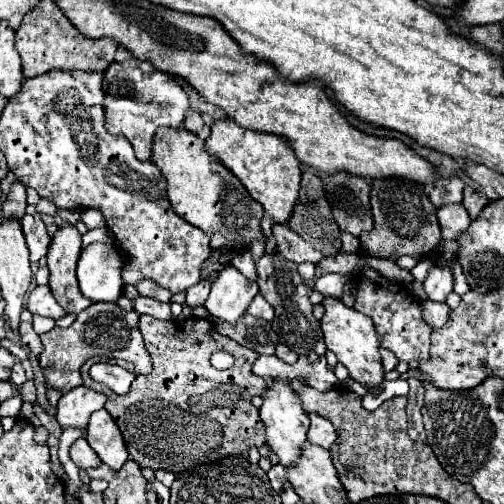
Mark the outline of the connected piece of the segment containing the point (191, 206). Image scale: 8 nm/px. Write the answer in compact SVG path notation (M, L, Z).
M159 127L153 135L151 161L161 169L167 181L167 197L173 211L191 225L203 229L213 249L225 247L231 253L241 253L253 239L265 239L259 227L263 217L261 203L247 193L243 183L217 157L207 153L203 139L195 133Z

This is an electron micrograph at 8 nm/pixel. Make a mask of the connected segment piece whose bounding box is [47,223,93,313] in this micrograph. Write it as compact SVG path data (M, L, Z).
M71 223L61 225L51 239L47 259L51 269L49 287L57 303L67 313L81 313L93 303L91 299L85 299L81 295L81 289L77 287L75 265L79 261L79 253L81 253L81 233Z

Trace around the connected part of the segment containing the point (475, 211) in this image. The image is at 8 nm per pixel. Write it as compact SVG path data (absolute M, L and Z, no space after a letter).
M473 187L463 189L463 207L471 215L471 219L475 219L481 213L481 209L487 205L487 201L489 199L481 189L473 189Z

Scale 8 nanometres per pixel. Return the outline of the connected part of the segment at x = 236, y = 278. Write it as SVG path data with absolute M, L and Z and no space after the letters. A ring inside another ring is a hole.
M227 265L213 279L205 307L213 317L221 317L227 323L235 323L247 311L247 305L257 293L259 289L255 281L249 281L233 265Z

